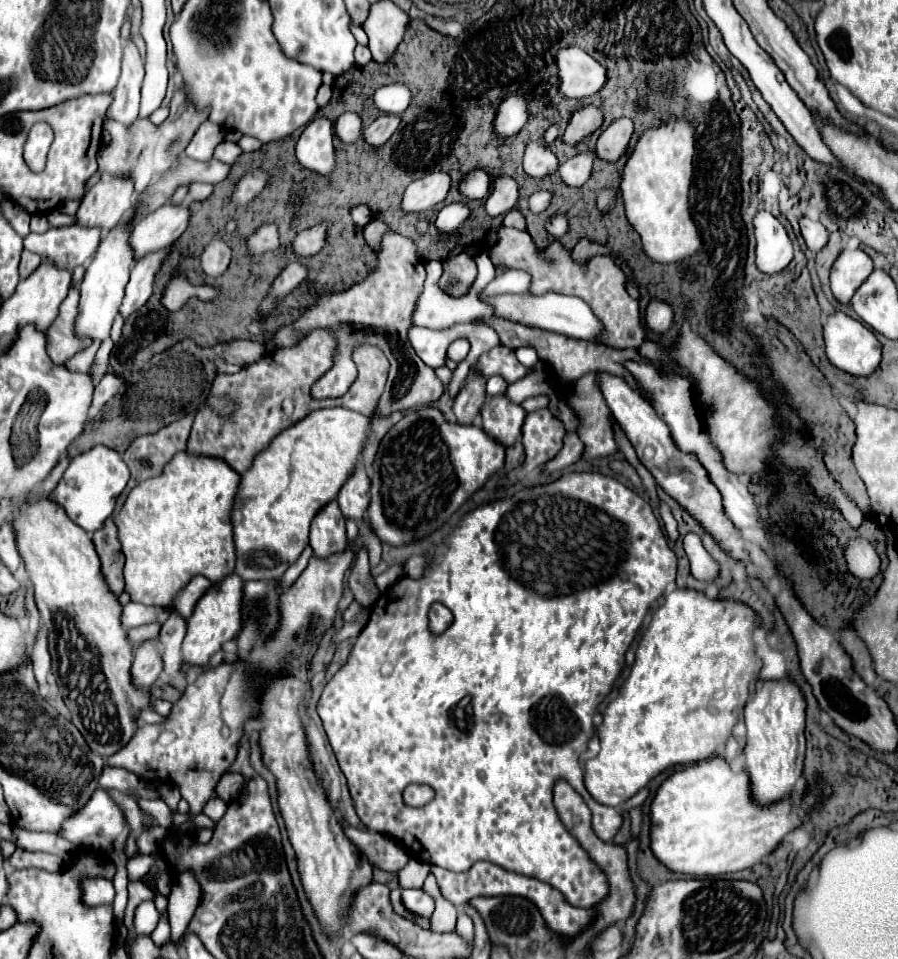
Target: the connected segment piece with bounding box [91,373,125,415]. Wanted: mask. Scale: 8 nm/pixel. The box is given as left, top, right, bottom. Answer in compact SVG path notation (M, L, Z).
M109 373L101 379L101 383L95 387L93 393L93 403L91 403L91 415L99 413L107 401L111 401L115 397L115 393L119 393L119 389L125 387L125 377L119 377L115 373Z

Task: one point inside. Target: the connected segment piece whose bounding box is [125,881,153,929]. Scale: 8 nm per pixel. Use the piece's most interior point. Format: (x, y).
(138, 892)

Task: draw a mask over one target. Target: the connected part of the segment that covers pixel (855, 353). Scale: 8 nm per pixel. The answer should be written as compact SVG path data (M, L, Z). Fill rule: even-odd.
M839 309L831 315L827 315L827 319L823 321L823 341L825 341L827 359L835 367L839 367L851 375L869 375L869 373L873 373L873 369L877 369L877 365L881 361L881 343L877 341L873 331L869 331L863 323L845 315Z

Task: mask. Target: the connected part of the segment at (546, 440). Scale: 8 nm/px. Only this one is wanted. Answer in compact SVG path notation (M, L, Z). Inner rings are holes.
M549 409L533 411L525 419L521 439L527 453L523 469L533 471L559 453L563 443L563 423L557 421Z

